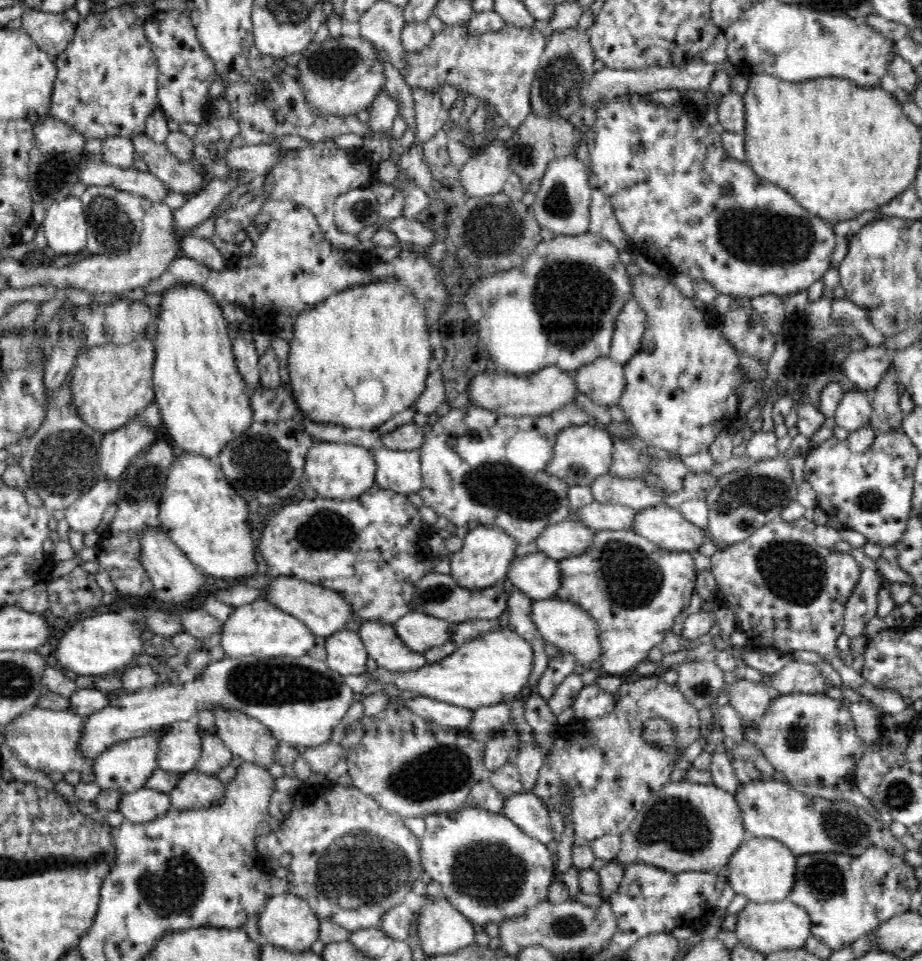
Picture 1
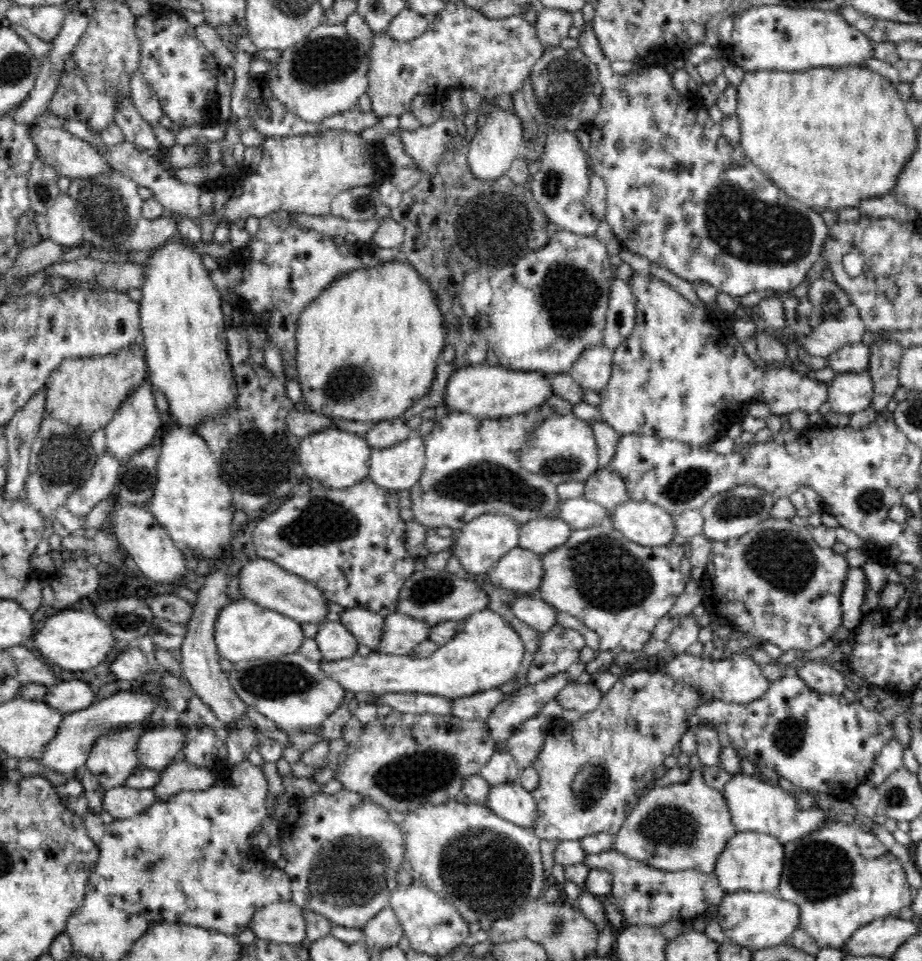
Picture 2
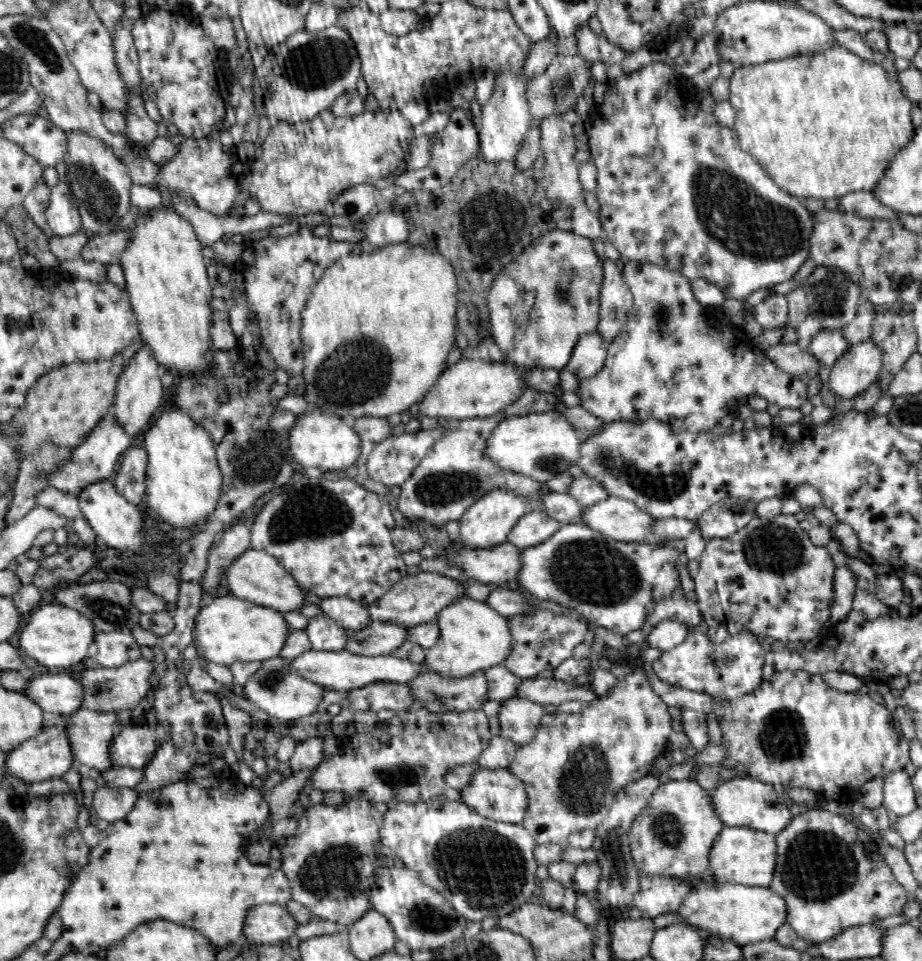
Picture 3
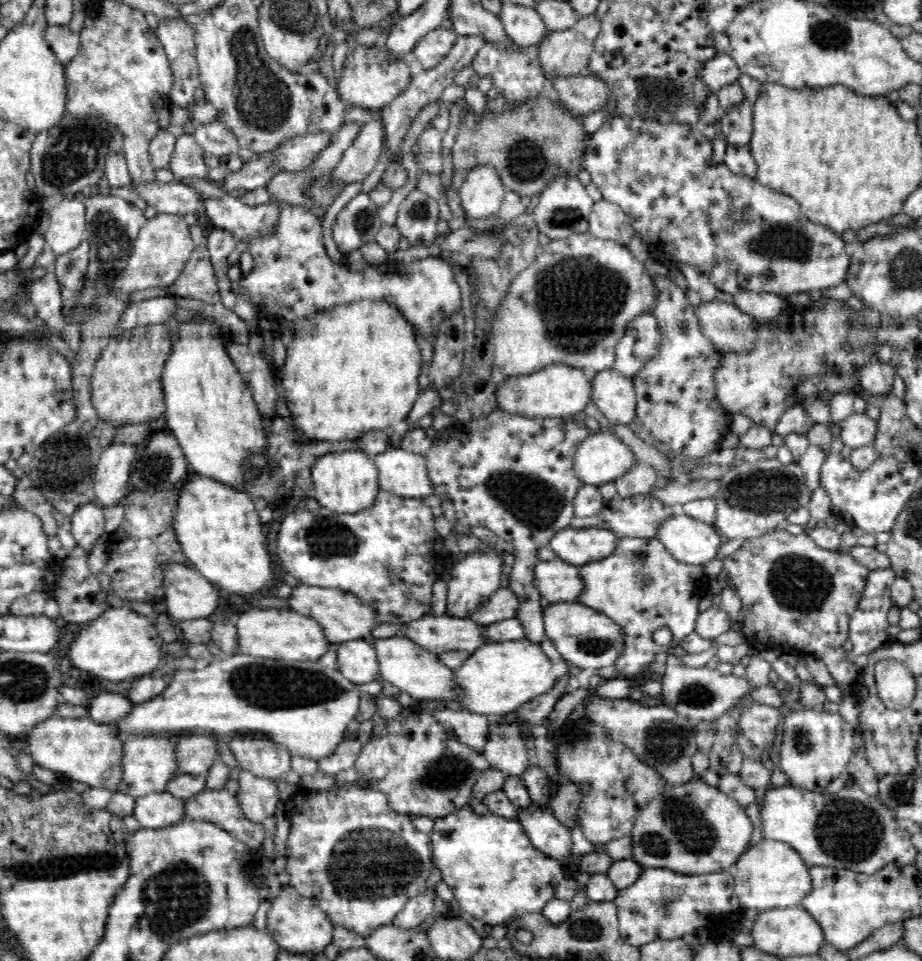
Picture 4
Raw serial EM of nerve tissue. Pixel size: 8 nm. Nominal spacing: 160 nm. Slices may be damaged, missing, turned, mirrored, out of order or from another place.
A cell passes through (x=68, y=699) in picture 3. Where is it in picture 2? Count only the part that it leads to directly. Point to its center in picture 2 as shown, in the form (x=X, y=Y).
(x=68, y=697)

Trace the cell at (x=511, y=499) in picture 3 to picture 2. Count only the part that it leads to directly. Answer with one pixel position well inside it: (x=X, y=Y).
(x=484, y=541)

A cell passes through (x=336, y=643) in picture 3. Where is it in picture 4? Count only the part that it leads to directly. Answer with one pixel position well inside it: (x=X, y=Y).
(x=356, y=660)

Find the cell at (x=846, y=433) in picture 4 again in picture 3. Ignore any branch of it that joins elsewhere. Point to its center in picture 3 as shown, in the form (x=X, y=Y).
(x=860, y=366)

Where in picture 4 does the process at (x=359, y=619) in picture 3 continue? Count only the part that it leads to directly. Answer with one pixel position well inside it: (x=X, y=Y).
(x=414, y=670)

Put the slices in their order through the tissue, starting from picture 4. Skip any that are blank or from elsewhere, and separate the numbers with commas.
4, 1, 2, 3

